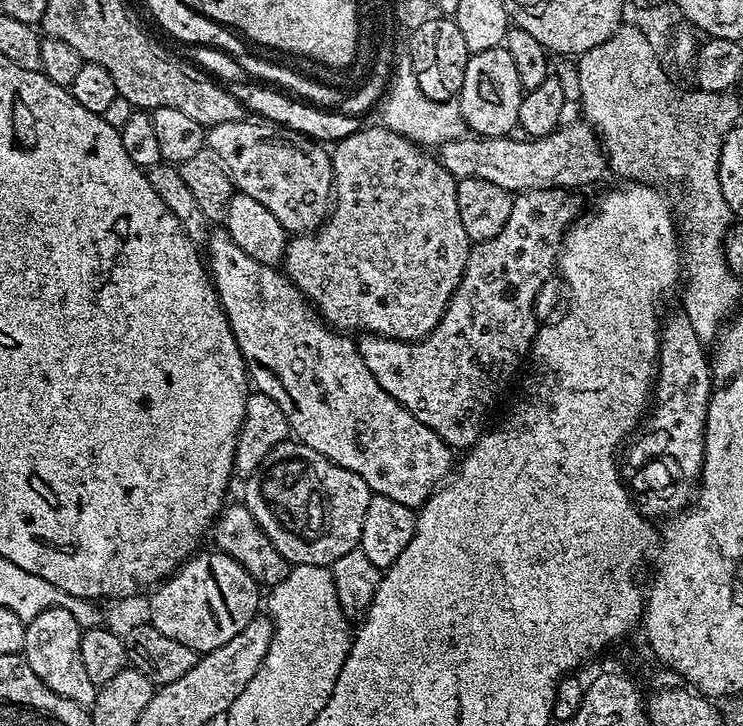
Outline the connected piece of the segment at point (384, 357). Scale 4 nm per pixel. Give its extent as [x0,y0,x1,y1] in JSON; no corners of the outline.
[358,188,578,450]

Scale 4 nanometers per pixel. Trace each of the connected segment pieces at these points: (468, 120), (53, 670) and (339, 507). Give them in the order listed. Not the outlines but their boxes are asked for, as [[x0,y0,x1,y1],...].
[[458,47,522,136],[24,608,98,706],[242,438,374,566]]

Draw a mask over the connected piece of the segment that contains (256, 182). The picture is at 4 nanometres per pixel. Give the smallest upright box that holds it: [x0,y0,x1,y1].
[207,119,334,233]

